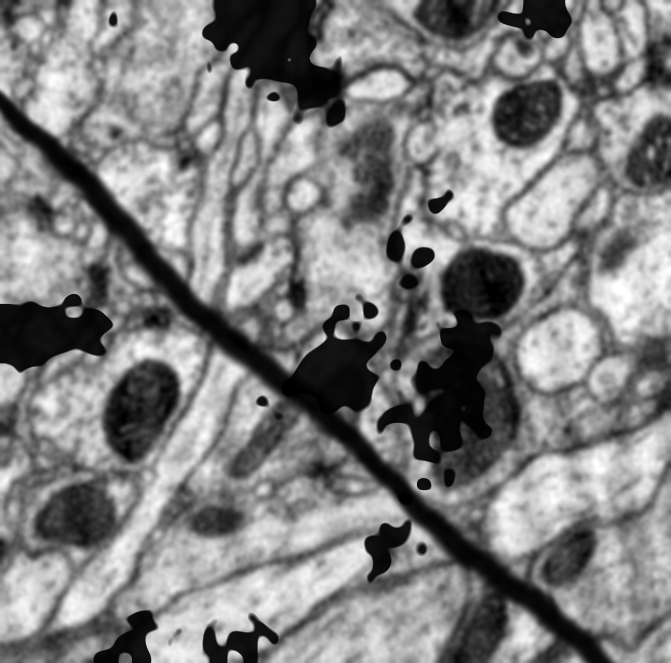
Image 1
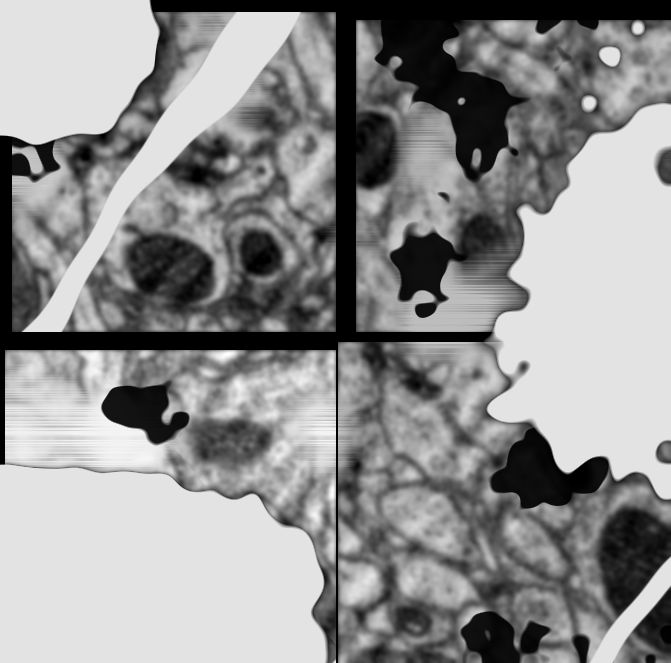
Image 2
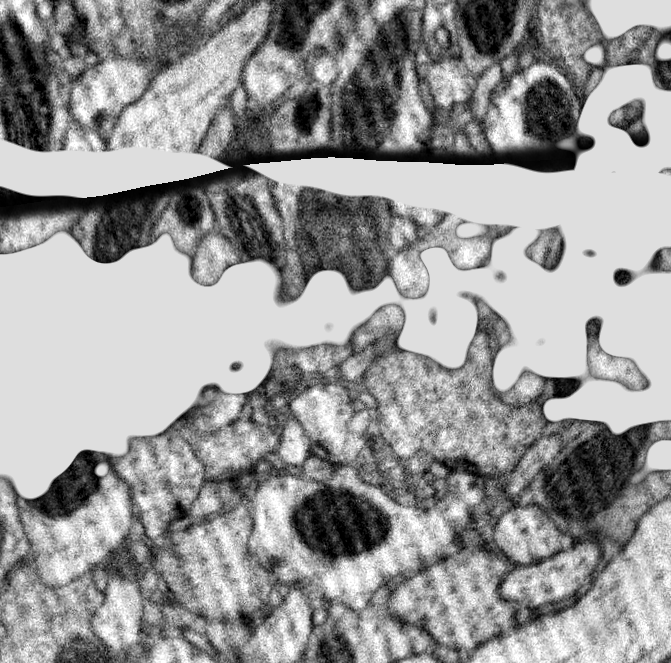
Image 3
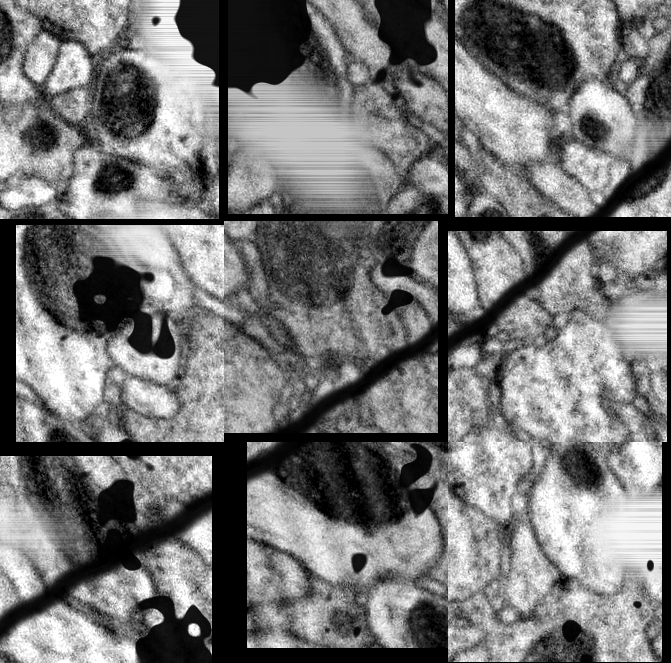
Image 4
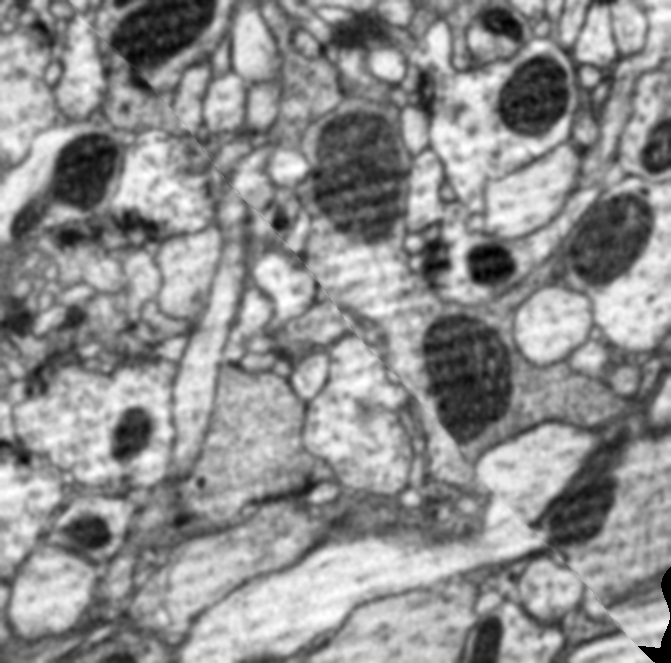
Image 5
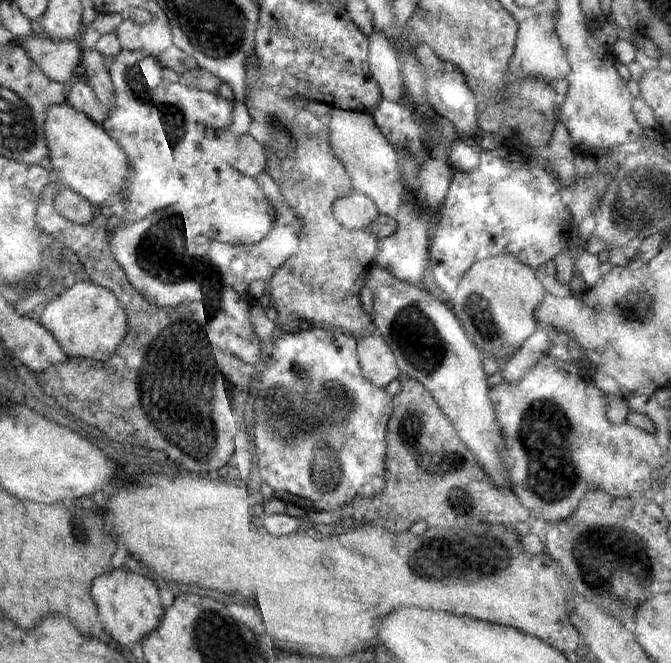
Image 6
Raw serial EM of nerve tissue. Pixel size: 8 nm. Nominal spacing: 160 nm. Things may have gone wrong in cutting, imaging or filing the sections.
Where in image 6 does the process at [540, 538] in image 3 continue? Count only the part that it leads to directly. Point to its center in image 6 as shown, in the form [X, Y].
[127, 605]

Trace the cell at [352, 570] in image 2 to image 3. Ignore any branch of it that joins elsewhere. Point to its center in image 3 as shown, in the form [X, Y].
[217, 408]

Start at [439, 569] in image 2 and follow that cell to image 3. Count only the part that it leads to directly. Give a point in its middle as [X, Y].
[219, 265]

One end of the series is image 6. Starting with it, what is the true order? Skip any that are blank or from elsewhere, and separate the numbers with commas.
6, 1, 5, 2, 4, 3

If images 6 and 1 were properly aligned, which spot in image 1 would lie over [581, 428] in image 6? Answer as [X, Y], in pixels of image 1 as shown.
[111, 390]

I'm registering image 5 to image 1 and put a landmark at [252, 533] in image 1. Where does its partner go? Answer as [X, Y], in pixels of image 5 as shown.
[251, 555]

